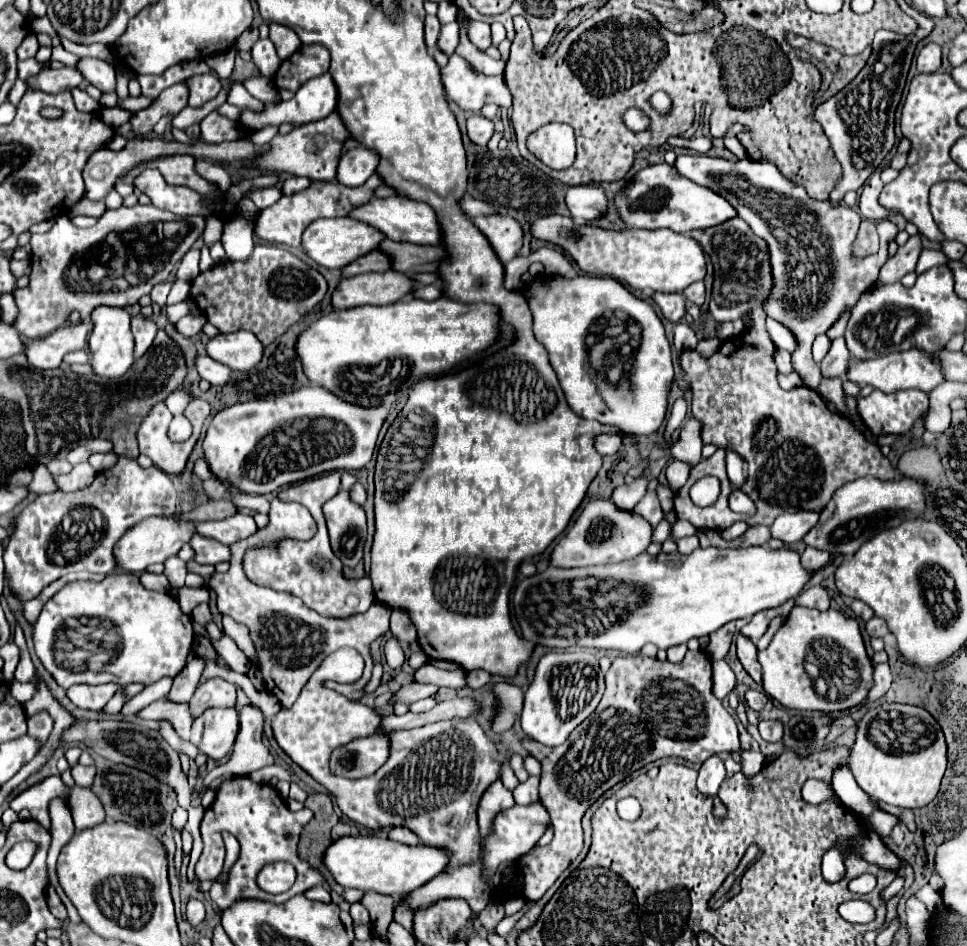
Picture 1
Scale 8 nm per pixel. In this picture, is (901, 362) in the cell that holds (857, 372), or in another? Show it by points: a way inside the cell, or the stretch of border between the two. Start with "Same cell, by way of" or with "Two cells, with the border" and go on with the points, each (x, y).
Same cell, by way of (884, 376)

